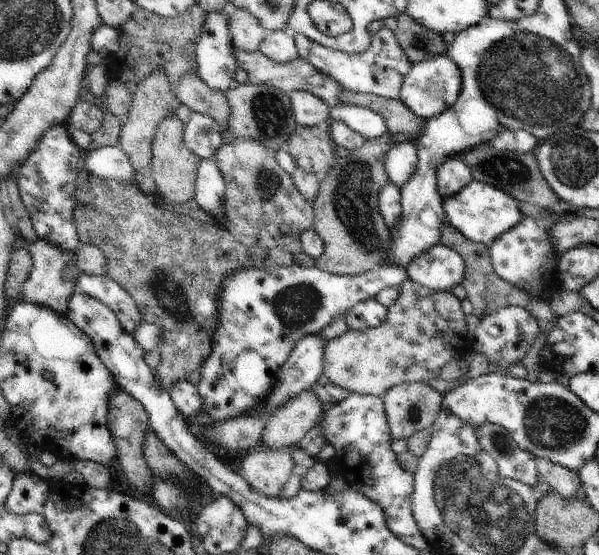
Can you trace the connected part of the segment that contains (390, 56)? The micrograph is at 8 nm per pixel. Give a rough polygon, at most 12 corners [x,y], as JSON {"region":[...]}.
{"region":[[395,31],[347,53],[294,38],[298,57],[347,91],[398,99],[413,65]]}

